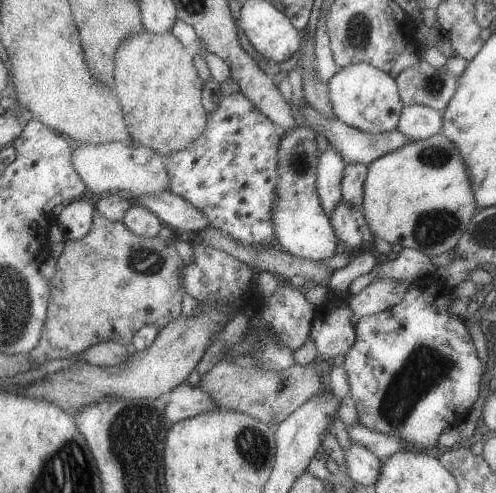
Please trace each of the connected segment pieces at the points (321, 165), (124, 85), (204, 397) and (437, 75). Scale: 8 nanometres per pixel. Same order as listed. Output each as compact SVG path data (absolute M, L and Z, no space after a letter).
M328 144L328 148L319 154L317 173L317 194L326 214L330 217L336 204L342 197L342 178L347 163L344 158Z
M142 30L122 40L116 50L114 84L126 127L137 146L152 148L154 152L166 157L170 152L186 148L190 142L197 140L206 128L207 114L201 102L204 82L194 67L193 57L172 32L155 34L150 30Z
M185 381L168 392L163 416L170 423L176 424L176 422L196 416L200 412L212 412L216 408L219 406L212 400L212 396L208 392L200 390L200 387L191 386Z
M423 58L402 70L396 76L400 99L404 105L428 106L444 112L458 88L458 76L454 76L446 66L434 68Z

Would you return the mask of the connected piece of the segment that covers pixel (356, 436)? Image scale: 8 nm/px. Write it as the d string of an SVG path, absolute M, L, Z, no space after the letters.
M360 424L346 425L346 430L348 430L352 442L366 446L370 452L374 452L378 456L379 460L386 460L392 454L410 448L410 444L398 436L370 430L370 428Z

